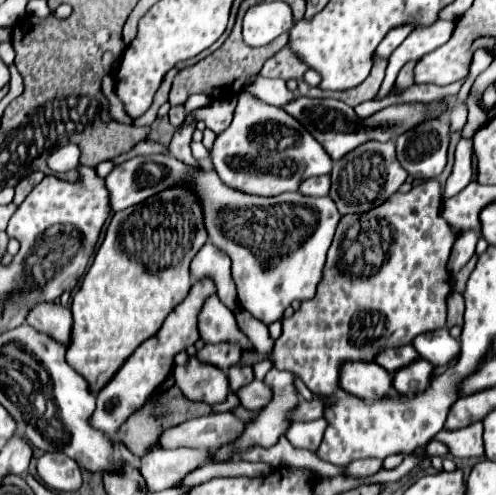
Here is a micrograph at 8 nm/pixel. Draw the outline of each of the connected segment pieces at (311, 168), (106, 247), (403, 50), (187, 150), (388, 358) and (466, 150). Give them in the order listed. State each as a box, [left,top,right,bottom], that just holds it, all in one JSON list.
[[211,93,333,195],[67,187,207,393],[375,21,455,101],[169,121,197,165],[375,345,419,373],[443,139,471,199]]

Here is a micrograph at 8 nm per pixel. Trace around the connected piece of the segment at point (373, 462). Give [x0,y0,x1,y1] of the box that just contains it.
[343,459,381,479]

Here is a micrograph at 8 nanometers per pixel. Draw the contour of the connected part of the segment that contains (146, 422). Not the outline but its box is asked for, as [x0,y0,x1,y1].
[117,385,213,457]

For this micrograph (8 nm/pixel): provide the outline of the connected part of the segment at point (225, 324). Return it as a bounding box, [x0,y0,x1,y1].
[199,297,251,349]

